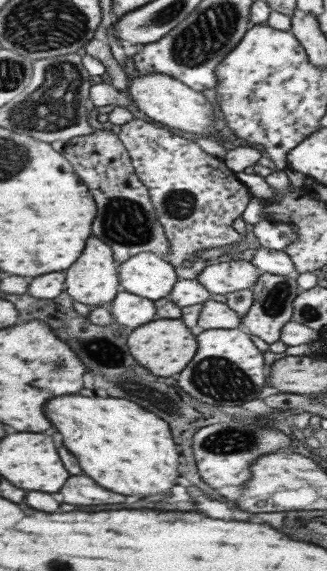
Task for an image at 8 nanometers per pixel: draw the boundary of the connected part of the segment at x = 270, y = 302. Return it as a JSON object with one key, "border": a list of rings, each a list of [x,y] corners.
{"border":[[[260,273],[252,288],[252,302],[249,310],[240,317],[240,328],[248,334],[253,334],[268,345],[279,340],[281,326],[292,320],[292,302],[298,295],[299,288],[291,276]]]}

